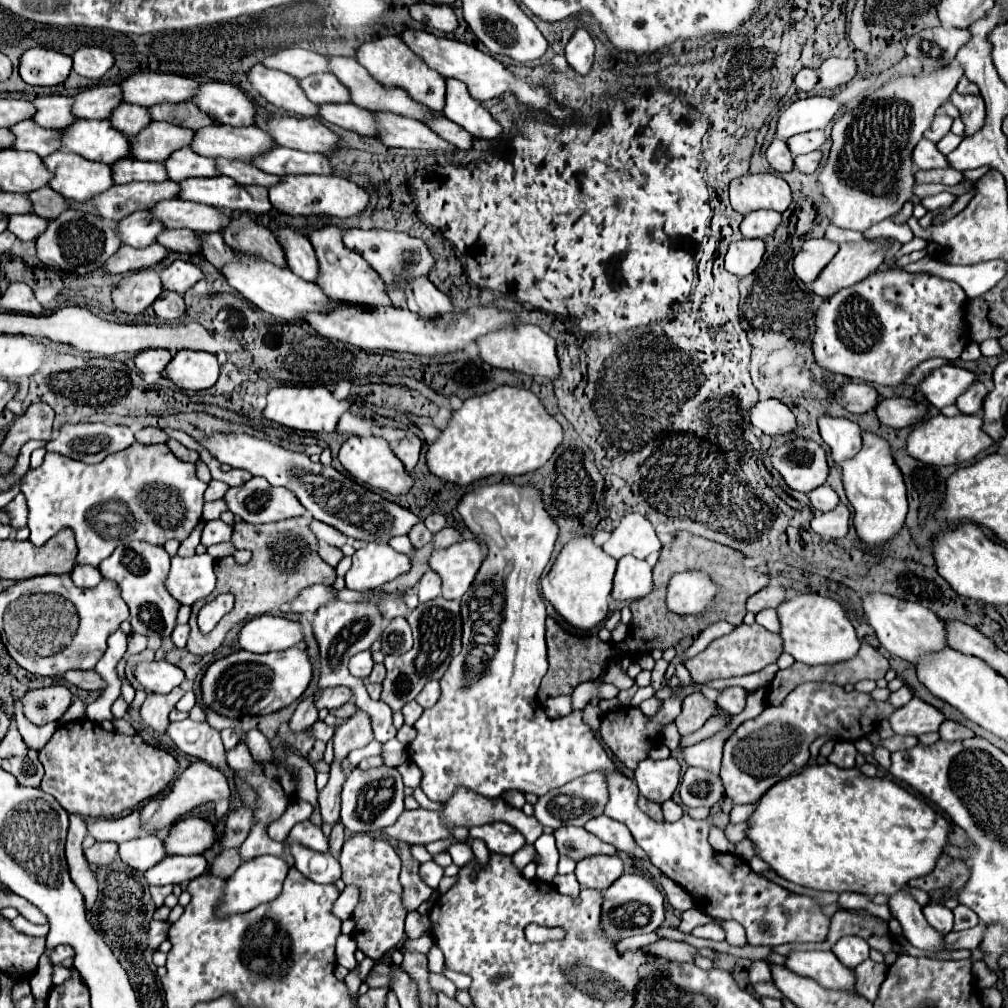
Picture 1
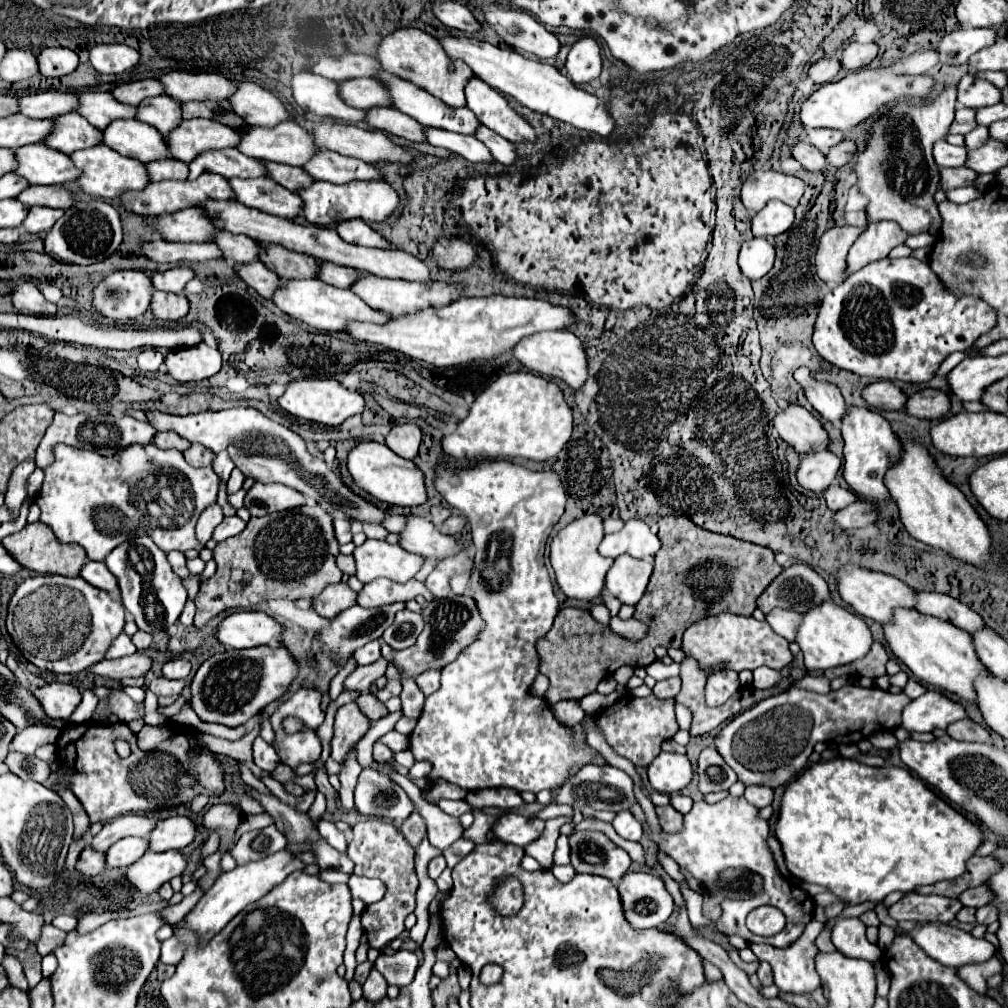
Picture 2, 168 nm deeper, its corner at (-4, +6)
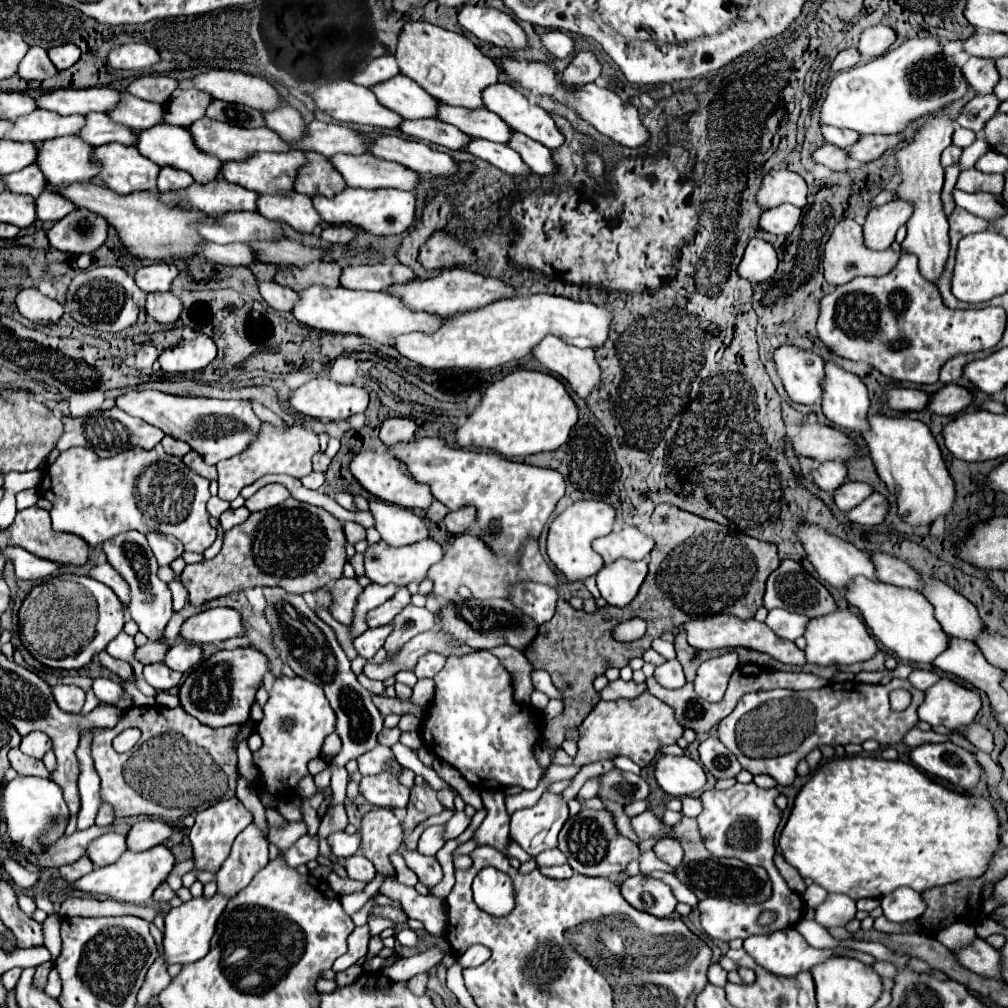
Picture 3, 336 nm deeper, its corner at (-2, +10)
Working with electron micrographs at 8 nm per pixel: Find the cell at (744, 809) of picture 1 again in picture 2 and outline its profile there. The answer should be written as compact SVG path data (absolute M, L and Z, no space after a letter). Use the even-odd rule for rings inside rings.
M751 785L745 789L745 797L751 805L755 807L767 807L773 801L773 789L771 787L763 787L763 785Z

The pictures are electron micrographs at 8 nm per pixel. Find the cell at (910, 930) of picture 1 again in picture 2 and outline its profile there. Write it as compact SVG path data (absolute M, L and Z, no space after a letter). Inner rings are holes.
M921 925L911 933L913 941L935 961L947 967L961 967L971 963L985 963L995 955L995 947L985 939L975 939L949 925Z

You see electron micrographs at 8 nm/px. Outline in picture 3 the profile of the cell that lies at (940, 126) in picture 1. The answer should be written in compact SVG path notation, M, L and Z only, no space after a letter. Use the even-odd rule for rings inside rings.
M995 95L973 97L971 101L967 101L963 111L959 113L957 123L965 129L971 129L971 131L979 133L985 127L985 123L995 115L997 105L999 105L999 101L997 101Z

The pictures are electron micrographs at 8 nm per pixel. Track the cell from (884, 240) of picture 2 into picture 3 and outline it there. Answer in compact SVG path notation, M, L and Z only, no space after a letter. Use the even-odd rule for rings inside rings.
M889 201L869 211L863 225L863 243L871 251L885 251L895 241L895 233L909 219L909 205Z

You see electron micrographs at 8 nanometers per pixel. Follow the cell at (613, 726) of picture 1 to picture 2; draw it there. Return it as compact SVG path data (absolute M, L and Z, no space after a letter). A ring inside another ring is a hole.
M653 693L647 697L623 695L595 717L595 725L603 733L609 747L617 755L629 759L635 767L647 767L661 753L661 743L673 739L673 735L679 731L675 721L675 701L657 699Z

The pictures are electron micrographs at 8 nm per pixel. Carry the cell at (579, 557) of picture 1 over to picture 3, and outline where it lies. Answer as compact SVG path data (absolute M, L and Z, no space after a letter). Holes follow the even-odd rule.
M577 501L553 519L547 535L547 555L567 581L587 579L603 567L603 559L591 549L591 541L611 533L613 521L615 509L603 501Z

